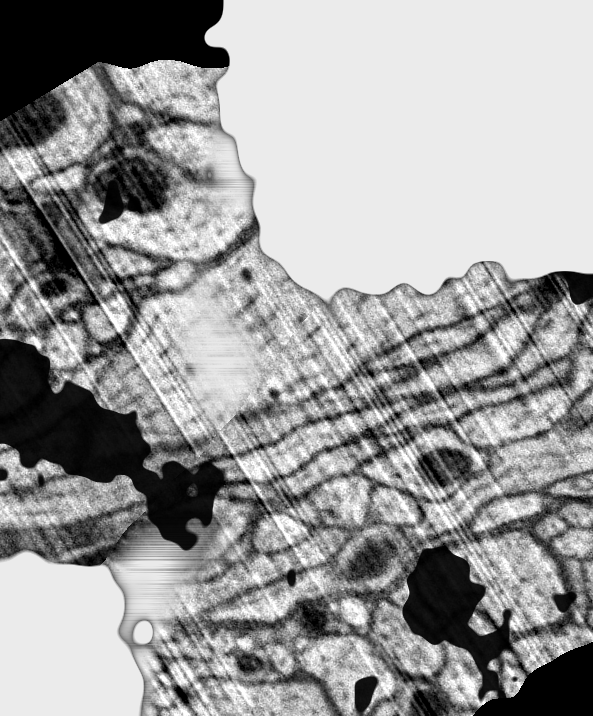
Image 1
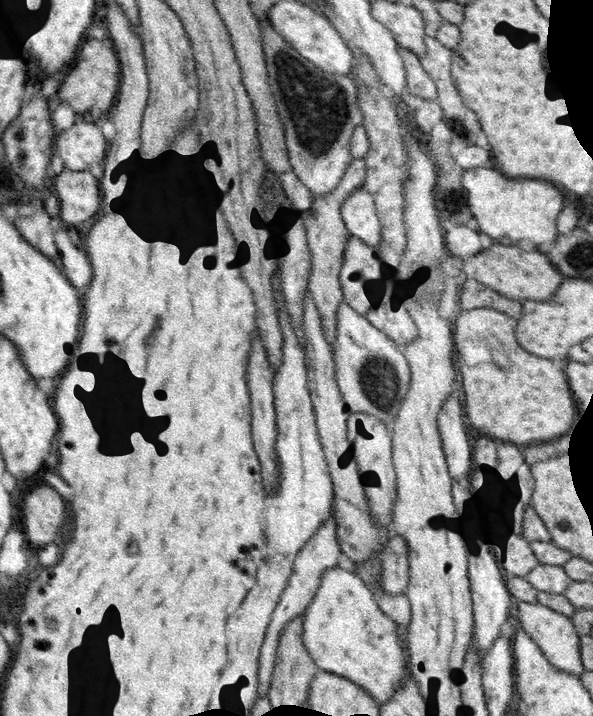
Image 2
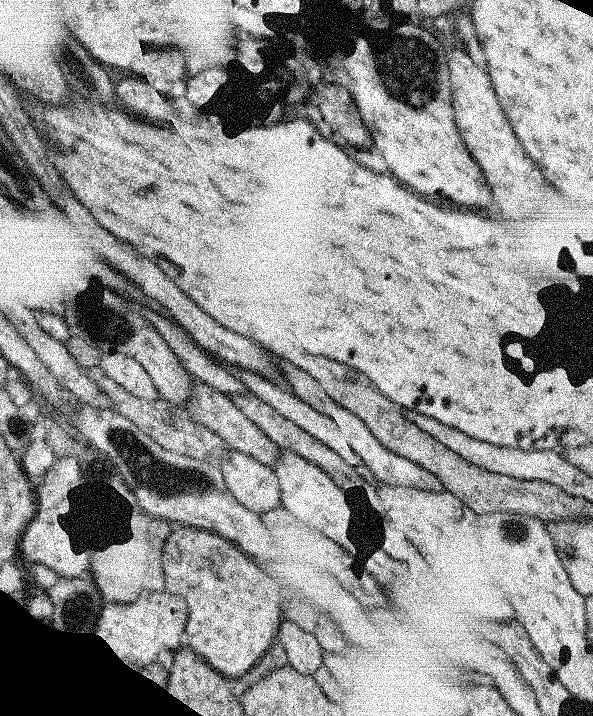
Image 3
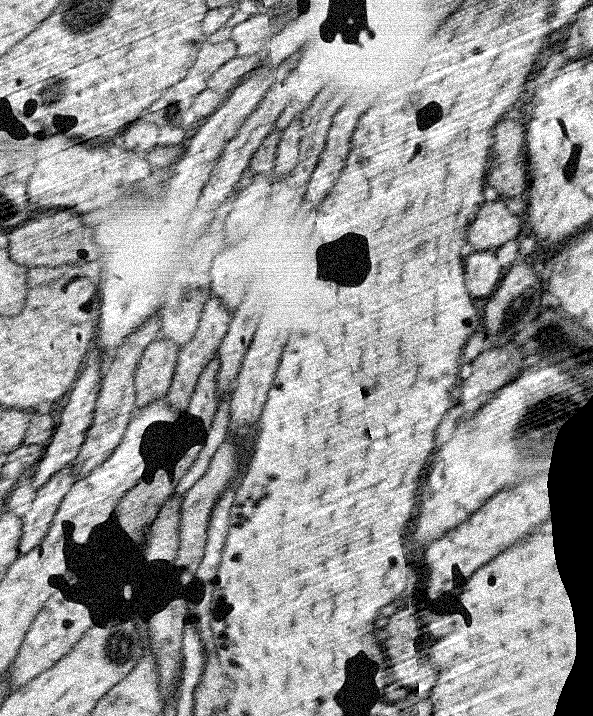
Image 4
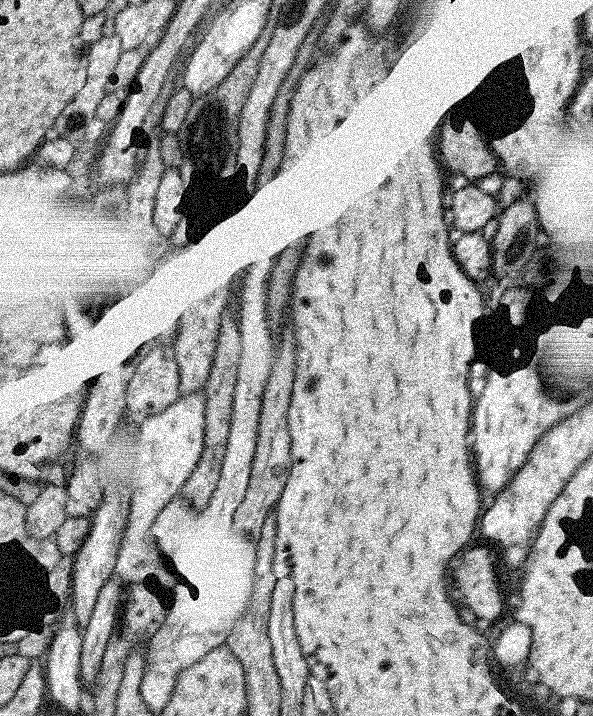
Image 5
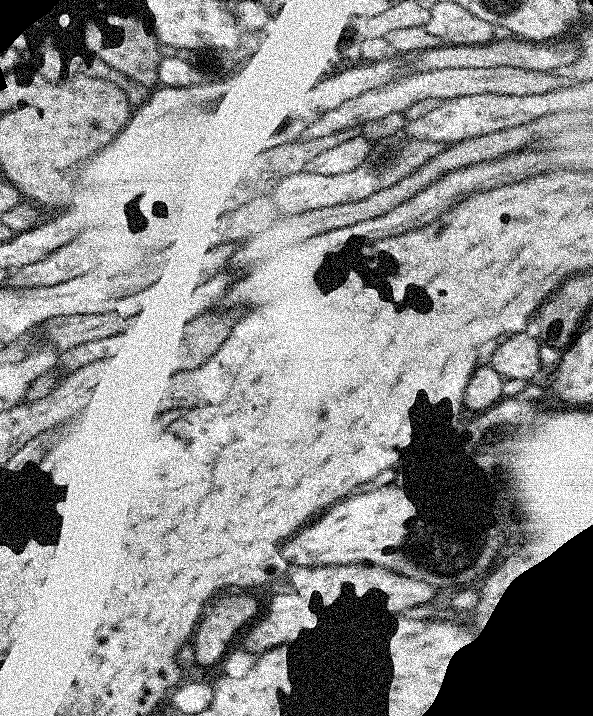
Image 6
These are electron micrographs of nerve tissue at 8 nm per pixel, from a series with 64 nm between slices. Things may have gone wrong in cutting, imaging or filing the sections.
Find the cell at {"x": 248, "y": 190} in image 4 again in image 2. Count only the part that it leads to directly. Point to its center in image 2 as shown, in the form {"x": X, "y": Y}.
{"x": 357, "y": 211}

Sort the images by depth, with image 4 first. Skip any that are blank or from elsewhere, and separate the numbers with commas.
4, 6, 3, 5, 1, 2

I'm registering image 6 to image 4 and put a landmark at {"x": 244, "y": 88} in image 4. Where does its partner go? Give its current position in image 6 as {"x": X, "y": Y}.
{"x": 414, "y": 58}

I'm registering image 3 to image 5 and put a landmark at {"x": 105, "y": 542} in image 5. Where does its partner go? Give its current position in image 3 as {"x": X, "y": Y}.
{"x": 347, "y": 610}

